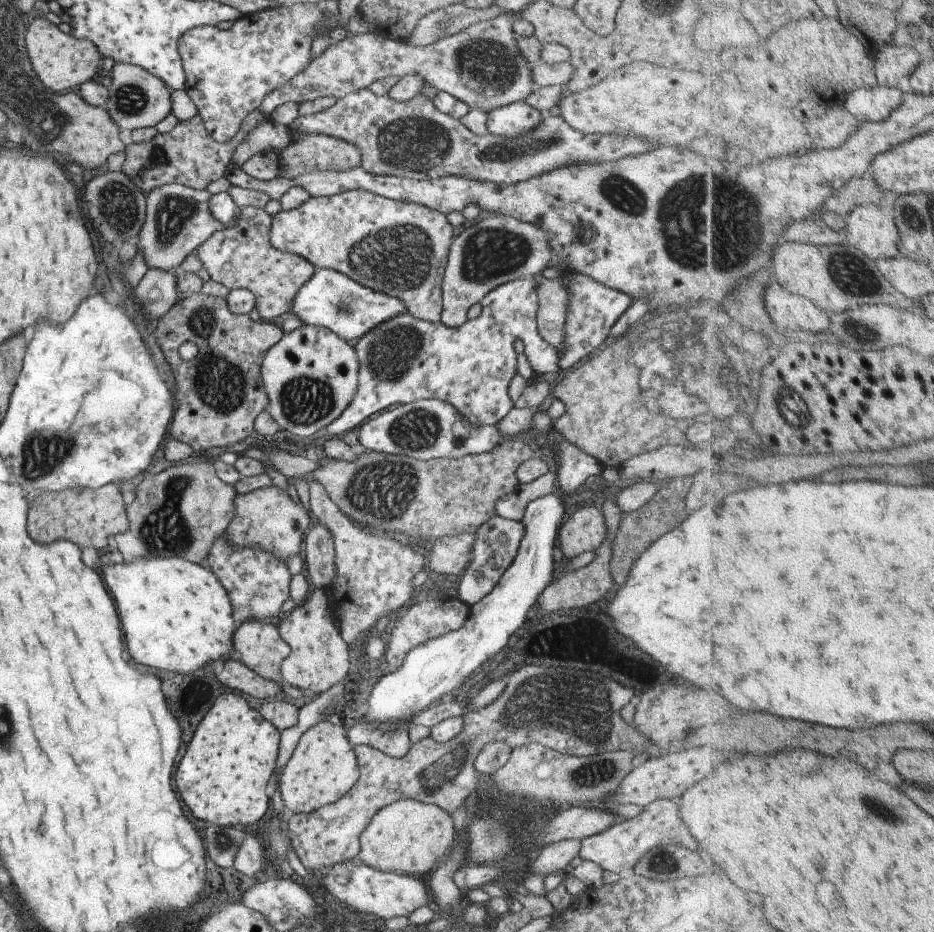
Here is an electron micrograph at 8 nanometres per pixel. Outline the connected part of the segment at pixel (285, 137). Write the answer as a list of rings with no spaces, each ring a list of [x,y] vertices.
[[[269,115],[243,138],[228,161],[228,170],[241,167],[251,156],[263,153],[263,150],[283,150],[290,142],[287,127],[275,123]]]

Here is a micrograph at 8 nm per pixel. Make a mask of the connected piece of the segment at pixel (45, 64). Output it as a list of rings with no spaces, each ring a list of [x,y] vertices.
[[[43,17],[31,19],[31,24],[26,24],[24,42],[31,70],[43,88],[54,93],[75,91],[83,82],[91,80],[97,68],[101,66],[95,44],[83,38],[79,40],[79,38],[63,34],[58,26],[51,24]]]

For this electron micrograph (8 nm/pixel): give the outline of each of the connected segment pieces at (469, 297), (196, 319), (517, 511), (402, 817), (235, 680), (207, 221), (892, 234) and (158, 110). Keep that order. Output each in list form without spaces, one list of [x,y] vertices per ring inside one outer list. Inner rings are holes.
[[[503,214],[487,216],[477,221],[479,222],[457,234],[449,246],[447,266],[441,282],[440,313],[441,324],[449,328],[461,327],[469,308],[481,303],[481,300],[497,286],[540,274],[543,268],[558,262],[551,246],[547,244],[545,232],[539,226]]]
[[[197,292],[179,297],[175,304],[165,312],[165,315],[156,320],[155,324],[153,324],[153,330],[155,342],[157,342],[159,350],[163,353],[165,362],[167,362],[167,366],[169,366],[169,372],[171,372],[171,376],[173,376],[173,382],[175,382],[175,395],[173,397],[175,412],[173,412],[173,418],[171,418],[168,428],[169,437],[178,442],[189,444],[192,451],[206,451],[212,447],[224,447],[228,444],[237,443],[245,438],[248,439],[251,433],[255,432],[255,428],[253,428],[255,418],[261,412],[265,411],[267,402],[269,402],[269,400],[267,400],[267,394],[265,394],[265,388],[263,388],[263,384],[261,383],[261,378],[259,378],[259,372],[265,352],[268,352],[269,348],[272,348],[273,344],[276,344],[283,336],[279,324],[276,321],[253,321],[248,314],[233,314],[233,312],[229,312],[229,308],[227,308],[227,300],[225,300],[225,297],[207,296],[207,294]],[[183,342],[191,342],[191,344],[194,344],[195,348],[197,348],[197,354],[195,354],[195,358],[191,361],[185,362],[185,360],[181,360],[178,356],[177,350]]]
[[[547,472],[544,476],[539,476],[528,484],[517,484],[516,490],[509,492],[503,498],[499,498],[493,504],[495,517],[521,521],[524,510],[531,500],[547,496],[556,490],[556,477],[556,472]]]
[[[399,798],[379,808],[369,824],[361,830],[358,839],[358,858],[377,871],[395,872],[421,877],[442,862],[454,846],[451,816],[435,806],[411,798]]]
[[[225,660],[225,664],[215,669],[217,670],[215,675],[222,685],[233,688],[241,694],[248,694],[259,700],[272,699],[277,694],[281,694],[281,688],[277,682],[263,680],[261,676],[251,672],[247,666],[241,666],[241,662],[237,660]]]
[[[174,182],[156,186],[144,195],[144,220],[136,242],[137,252],[141,254],[147,268],[176,273],[183,258],[220,228],[219,222],[207,208],[210,194],[205,189],[187,188]]]
[[[880,205],[858,206],[847,217],[847,230],[850,244],[855,244],[867,256],[878,261],[881,257],[894,257],[902,252],[902,234],[896,223],[894,212],[888,212]]]
[[[115,62],[109,77],[111,77],[111,82],[107,87],[108,96],[102,107],[107,110],[107,114],[111,116],[111,120],[115,122],[119,131],[154,127],[170,114],[170,91],[151,72],[146,72],[143,68],[133,64]]]

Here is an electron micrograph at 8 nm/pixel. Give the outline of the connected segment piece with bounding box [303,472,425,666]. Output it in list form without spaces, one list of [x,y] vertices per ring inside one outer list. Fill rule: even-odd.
[[[311,472],[305,474],[303,479],[309,490],[307,510],[311,511],[319,524],[323,524],[331,534],[335,576],[331,578],[327,588],[326,606],[331,622],[350,650],[347,654],[352,666],[355,650],[372,632],[375,622],[390,612],[405,608],[412,601],[411,594],[415,589],[412,579],[419,570],[425,569],[423,556],[418,552],[417,546],[403,544],[400,537],[369,530],[365,526],[356,526],[355,522],[341,514],[327,496],[325,488],[311,478]]]

